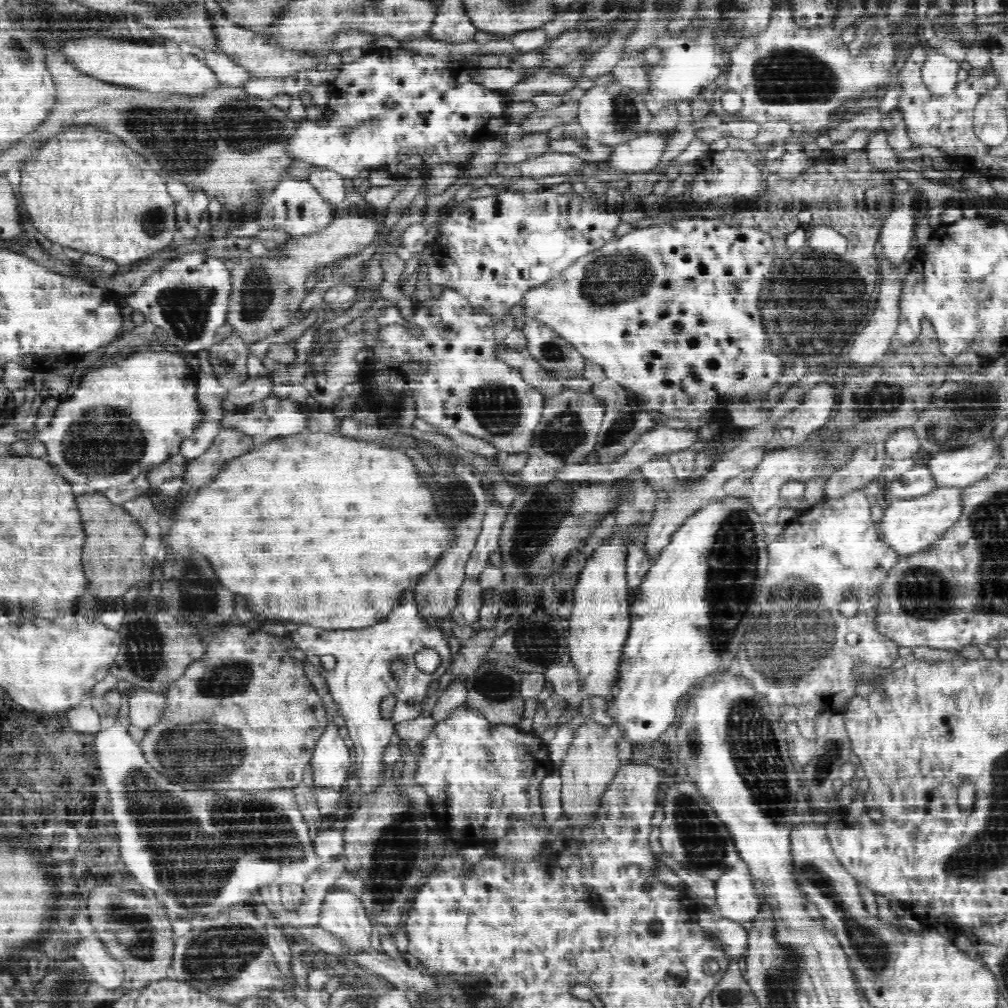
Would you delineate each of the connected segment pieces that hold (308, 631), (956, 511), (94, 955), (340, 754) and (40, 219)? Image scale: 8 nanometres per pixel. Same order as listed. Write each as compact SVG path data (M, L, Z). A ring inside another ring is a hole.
M408 596L406 602L398 605L386 619L366 629L354 628L320 628L302 624L292 632L292 646L301 649L308 661L314 665L320 675L326 679L326 684L332 698L345 719L350 738L354 746L356 762L356 778L360 785L362 797L372 796L386 784L392 769L384 760L384 753L390 744L392 734L396 732L396 724L404 720L412 720L421 714L422 702L439 679L445 674L452 662L449 644L444 640L440 625L428 627L420 619L420 613L414 606L413 596ZM430 648L440 655L440 666L434 676L429 676L416 666L416 653ZM332 655L336 666L326 670L320 658ZM406 656L408 667L402 678L390 675L390 659ZM386 696L396 696L396 706L390 712L390 718L382 718L380 704Z
M964 486L936 487L929 493L914 498L897 499L884 506L885 515L881 520L881 532L885 536L884 542L892 547L900 556L911 555L931 547L959 522L963 513Z
M82 940L82 946L76 948L76 958L82 962L82 966L88 970L94 982L100 986L114 990L120 988L124 982L124 966L120 972L120 964L116 958L112 958L104 944L100 940Z
M326 720L324 732L321 732L314 745L311 756L312 793L320 788L343 788L350 770L350 748L340 735L340 726Z
M80 124L80 126L71 125L70 128L62 130L60 134L56 134L52 140L48 140L42 148L37 148L33 151L29 163L26 163L22 169L22 182L20 192L22 194L22 204L26 205L29 218L32 218L32 224L38 228L37 231L42 232L44 236L52 242L58 242L62 247L68 246L81 252L90 252L99 254L104 258L115 260L118 265L131 264L139 259L150 257L153 252L160 251L164 248L174 246L174 234L176 234L176 202L169 195L168 188L164 184L164 180L158 176L156 170L150 168L150 164L132 148L128 148L118 136L114 136L112 132L106 132L104 128L96 128L92 124Z

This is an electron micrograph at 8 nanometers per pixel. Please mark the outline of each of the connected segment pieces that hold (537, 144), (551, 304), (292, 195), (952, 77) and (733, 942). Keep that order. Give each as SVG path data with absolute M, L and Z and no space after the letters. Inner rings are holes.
M538 130L538 132L527 134L520 140L508 143L508 146L503 150L502 163L520 163L547 153L548 148L550 148L550 138L548 138L548 133L546 133L548 131Z
M682 218L682 224L678 224L678 228L682 232L674 230L676 222L668 224L650 225L648 228L634 228L632 232L626 232L624 236L608 242L604 248L582 256L574 264L563 270L558 276L551 278L544 284L538 284L534 288L526 288L520 296L519 305L522 305L522 312L528 319L540 321L540 323L552 328L562 338L566 339L570 344L574 344L578 348L578 352L582 352L586 358L594 360L596 364L600 364L602 368L606 368L608 378L620 382L626 388L632 388L636 394L640 394L646 400L646 408L656 412L661 419L668 418L692 418L698 420L702 418L708 410L714 414L718 414L718 420L722 422L726 418L726 398L728 396L742 396L748 400L752 400L754 396L758 396L758 392L770 388L780 370L782 363L776 360L774 356L770 356L768 352L768 342L764 336L764 329L760 323L760 312L758 312L758 302L760 288L765 287L766 274L772 260L774 260L774 244L772 240L765 236L760 230L753 228L735 228L730 226L728 222L718 222L718 220L706 220L702 218Z
M284 178L276 186L276 190L270 194L270 198L260 208L258 222L266 228L284 228L292 236L300 234L310 235L312 232L325 228L334 220L337 215L337 208L334 208L332 201L322 196L308 180L296 180L296 178Z
M927 52L928 58L922 66L922 78L933 95L949 95L958 86L958 63L950 57L936 52Z
M708 918L702 922L702 932L718 934L722 938L722 942L726 944L725 952L736 961L747 953L749 947L748 930L744 929L741 922L732 922L728 918L720 918L720 920Z

